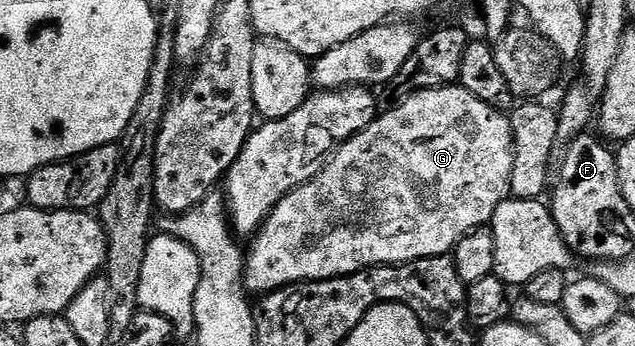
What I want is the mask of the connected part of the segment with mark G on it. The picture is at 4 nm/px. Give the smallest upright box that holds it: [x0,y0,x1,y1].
[243,84,513,295]

